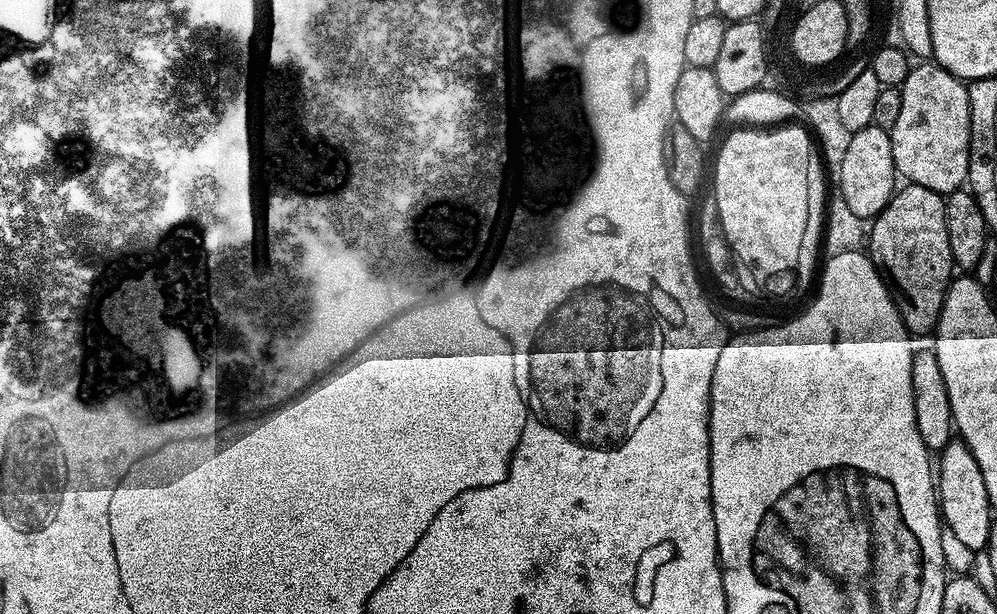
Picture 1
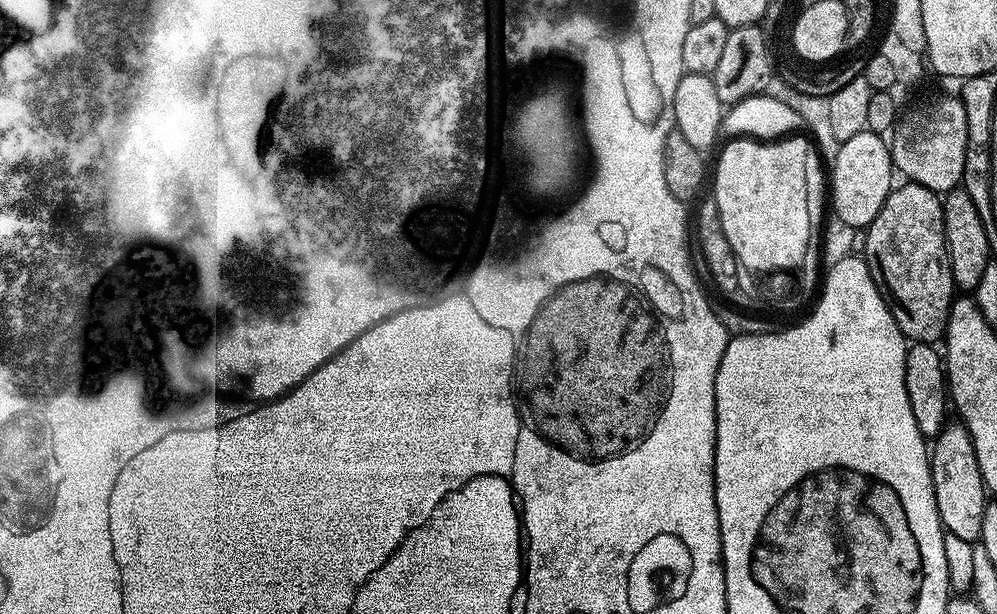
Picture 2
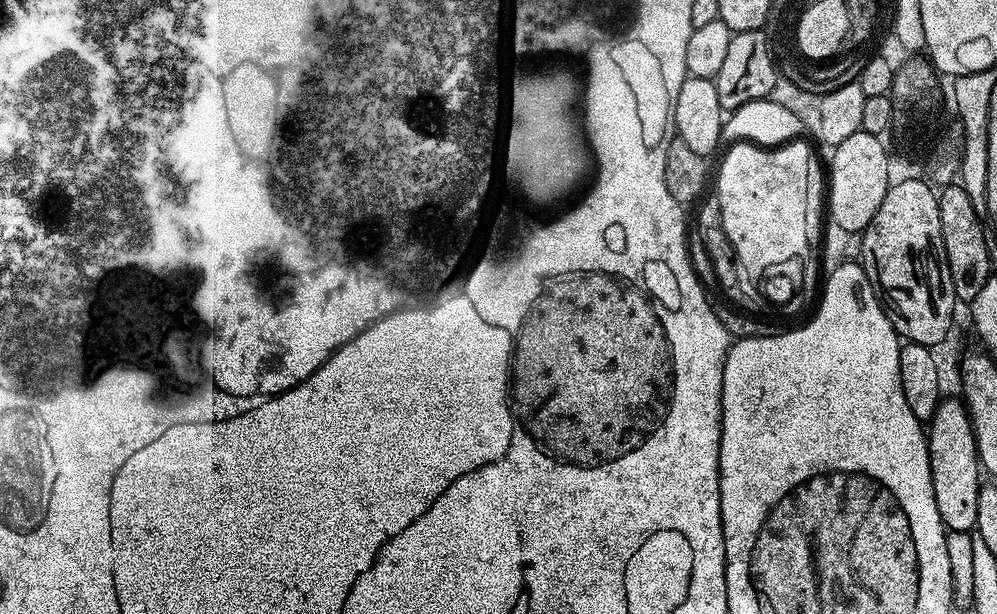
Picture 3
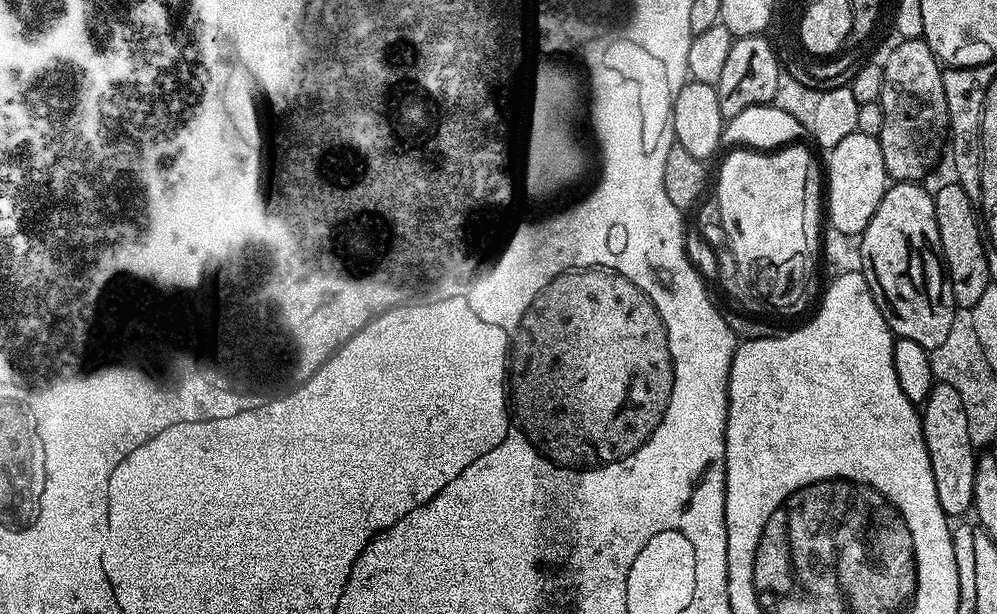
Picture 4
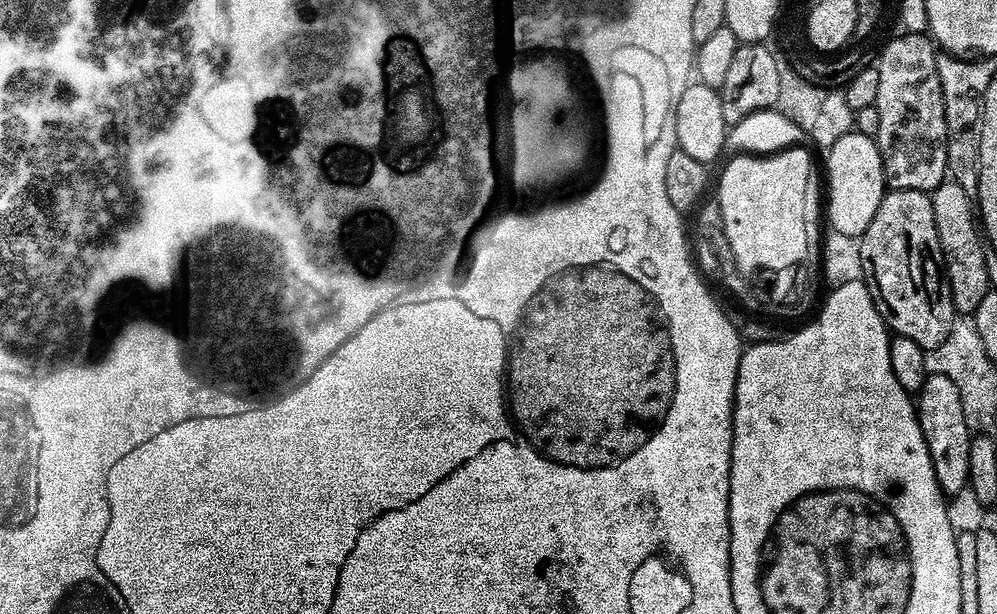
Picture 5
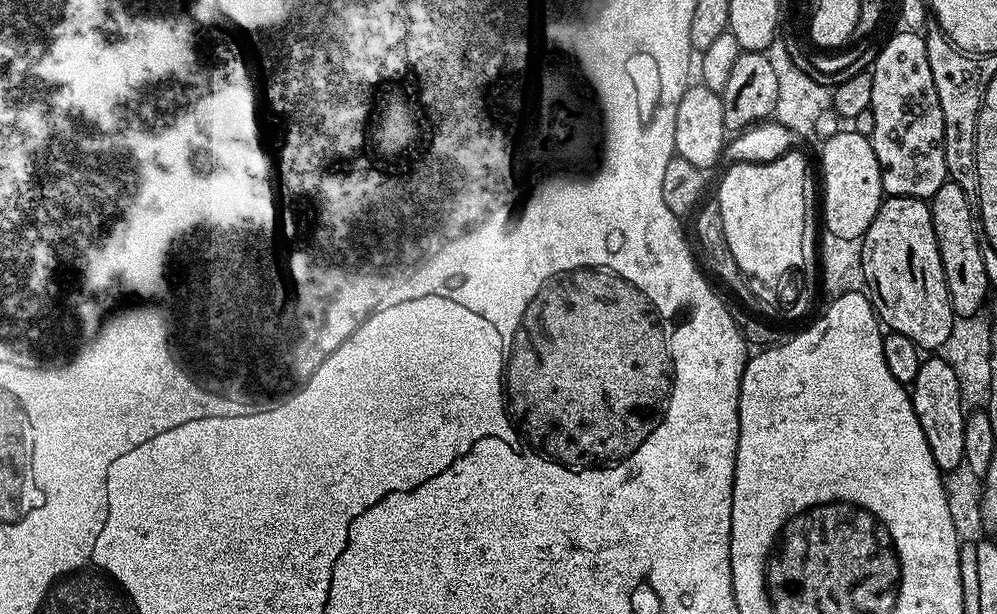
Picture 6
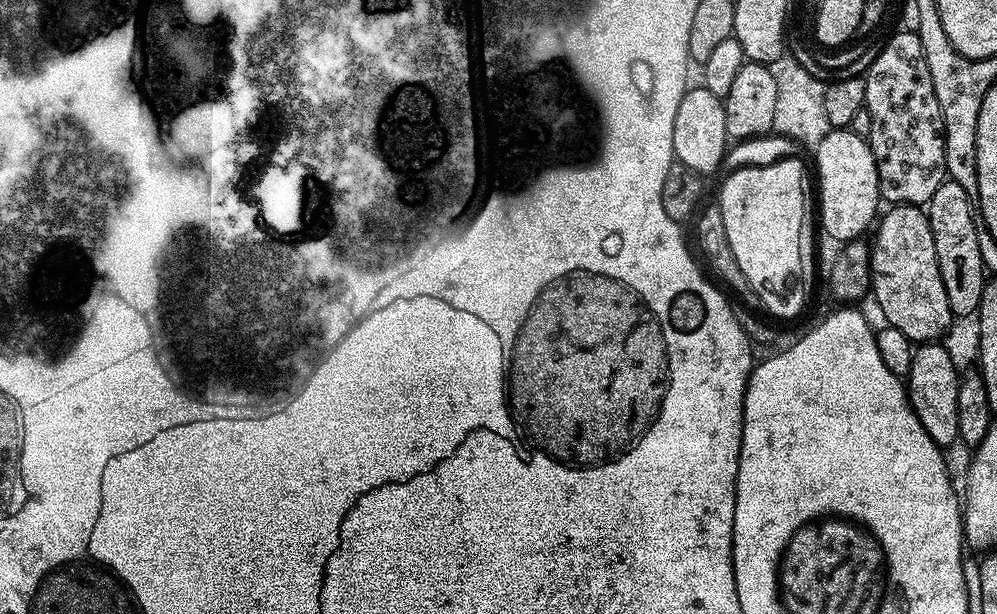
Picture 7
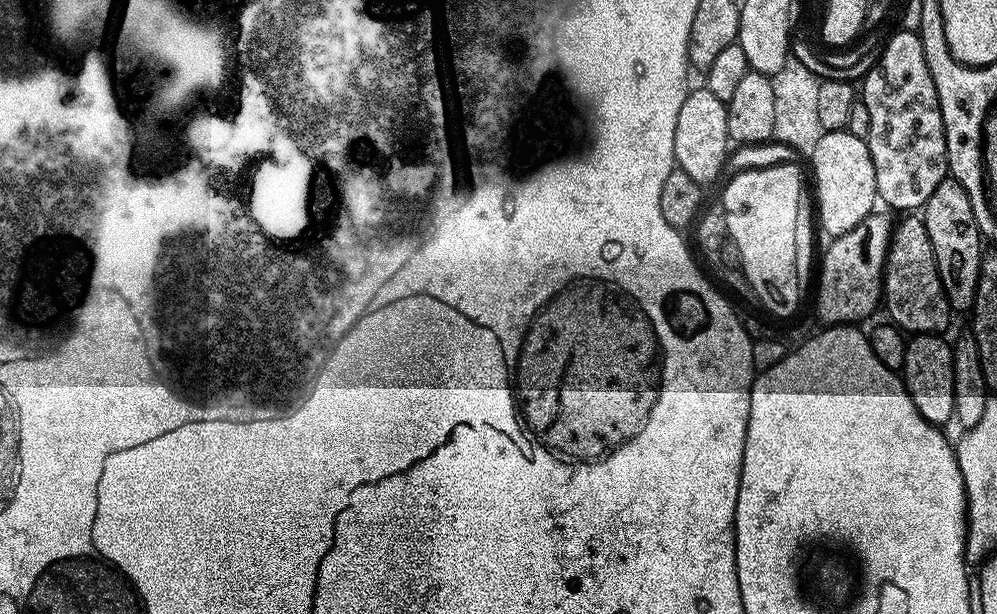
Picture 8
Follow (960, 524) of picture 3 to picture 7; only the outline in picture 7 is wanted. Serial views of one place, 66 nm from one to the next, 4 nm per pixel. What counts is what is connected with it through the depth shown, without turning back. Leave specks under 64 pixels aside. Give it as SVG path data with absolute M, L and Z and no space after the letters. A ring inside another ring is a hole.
M921 343L912 353L909 372L906 375L908 401L912 403L914 414L922 422L926 434L941 450L951 446L960 438L958 428L958 392L961 373L950 360L943 343Z

